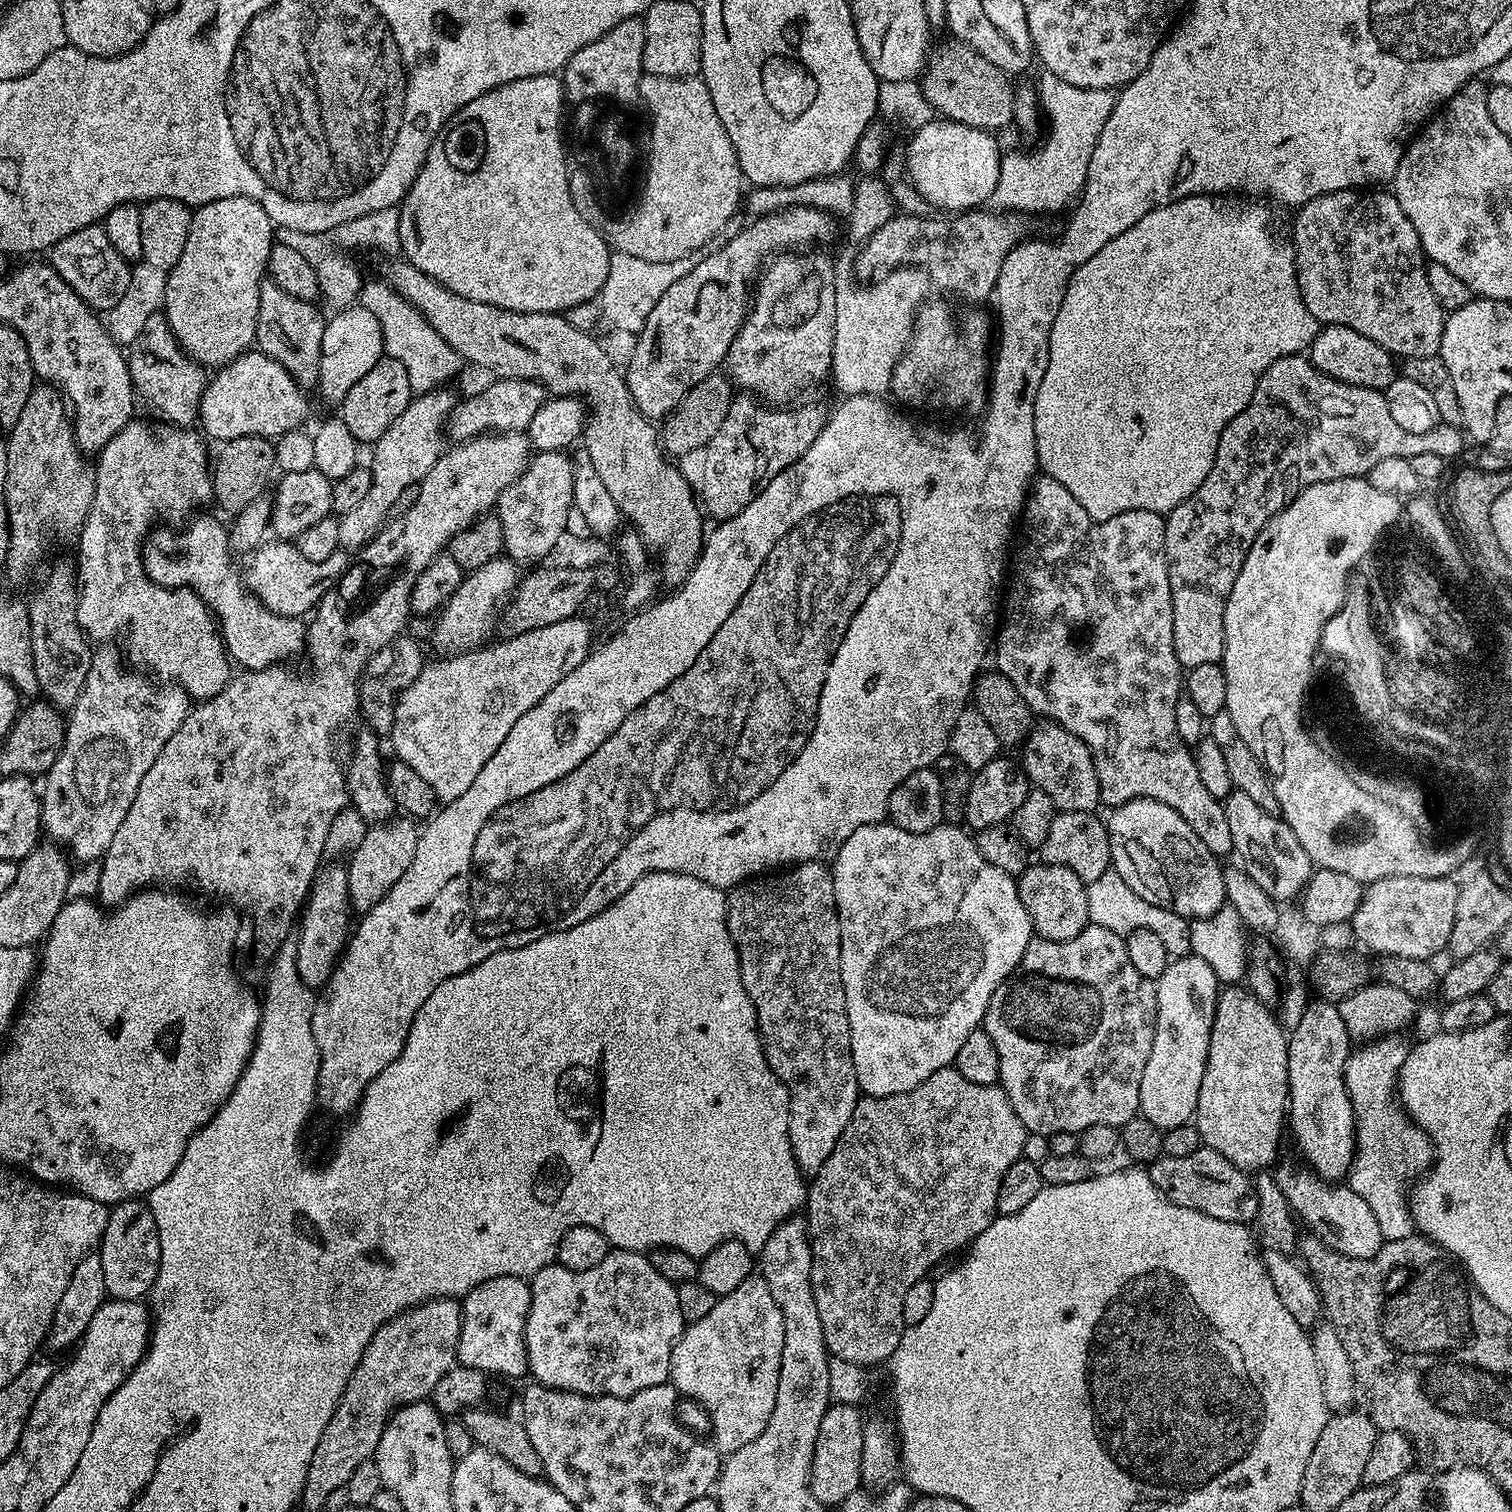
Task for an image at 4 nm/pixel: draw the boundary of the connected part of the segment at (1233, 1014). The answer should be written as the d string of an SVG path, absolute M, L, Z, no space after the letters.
M1228 986L1221 991L1194 1117L1203 1147L1214 1149L1249 1174L1277 1163L1280 1135L1286 1132L1288 1037L1272 1011L1247 987Z

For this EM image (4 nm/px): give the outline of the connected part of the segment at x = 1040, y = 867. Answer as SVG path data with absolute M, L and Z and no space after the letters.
M1036 862L1019 876L1016 885L1022 906L1026 906L1026 914L1030 914L1032 931L1039 939L1069 940L1088 927L1088 890L1074 870L1066 870L1066 866L1057 864Z

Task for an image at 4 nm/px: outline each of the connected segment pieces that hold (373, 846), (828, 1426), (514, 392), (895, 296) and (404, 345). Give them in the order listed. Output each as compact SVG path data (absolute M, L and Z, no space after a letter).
M412 818L401 819L373 823L362 842L358 842L347 857L348 900L357 913L366 913L378 902L382 902L394 882L398 882L398 878L410 870L410 862L414 862L414 850L418 850L420 837L418 824Z
M833 1403L822 1418L822 1426L818 1426L818 1442L814 1442L814 1458L812 1459L812 1469L810 1470L810 1490L814 1494L814 1498L818 1498L818 1502L825 1506L838 1506L846 1498L850 1498L850 1494L861 1491L860 1475L862 1474L862 1430L866 1419L865 1413L860 1413L861 1409L855 1404L835 1404Z
M537 380L491 381L481 392L473 394L469 400L461 399L453 408L446 421L446 432L453 441L473 440L476 436L497 432L524 432L530 426L534 414L544 405L546 393Z
M901 267L879 279L861 283L855 284L844 274L836 277L830 380L836 383L841 397L883 397L892 387L896 364L912 341L916 313L920 311L920 305L929 299L930 279L922 267Z
M377 278L363 285L358 297L358 304L366 307L378 318L382 326L384 339L383 355L398 358L406 366L406 375L410 378L413 393L433 392L435 388L447 385L460 372L460 355L430 326L430 322L402 294L395 292L383 279Z

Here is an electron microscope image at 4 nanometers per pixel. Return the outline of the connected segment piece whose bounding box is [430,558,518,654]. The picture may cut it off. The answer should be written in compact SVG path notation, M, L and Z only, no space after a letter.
M497 558L486 562L486 566L478 566L463 577L456 592L449 597L435 617L435 628L432 630L430 644L440 651L437 653L470 652L481 647L489 639L487 636L492 632L492 619L495 616L495 620L497 619L498 609L501 607L500 600L507 601L518 587L516 569L518 564L515 560Z

